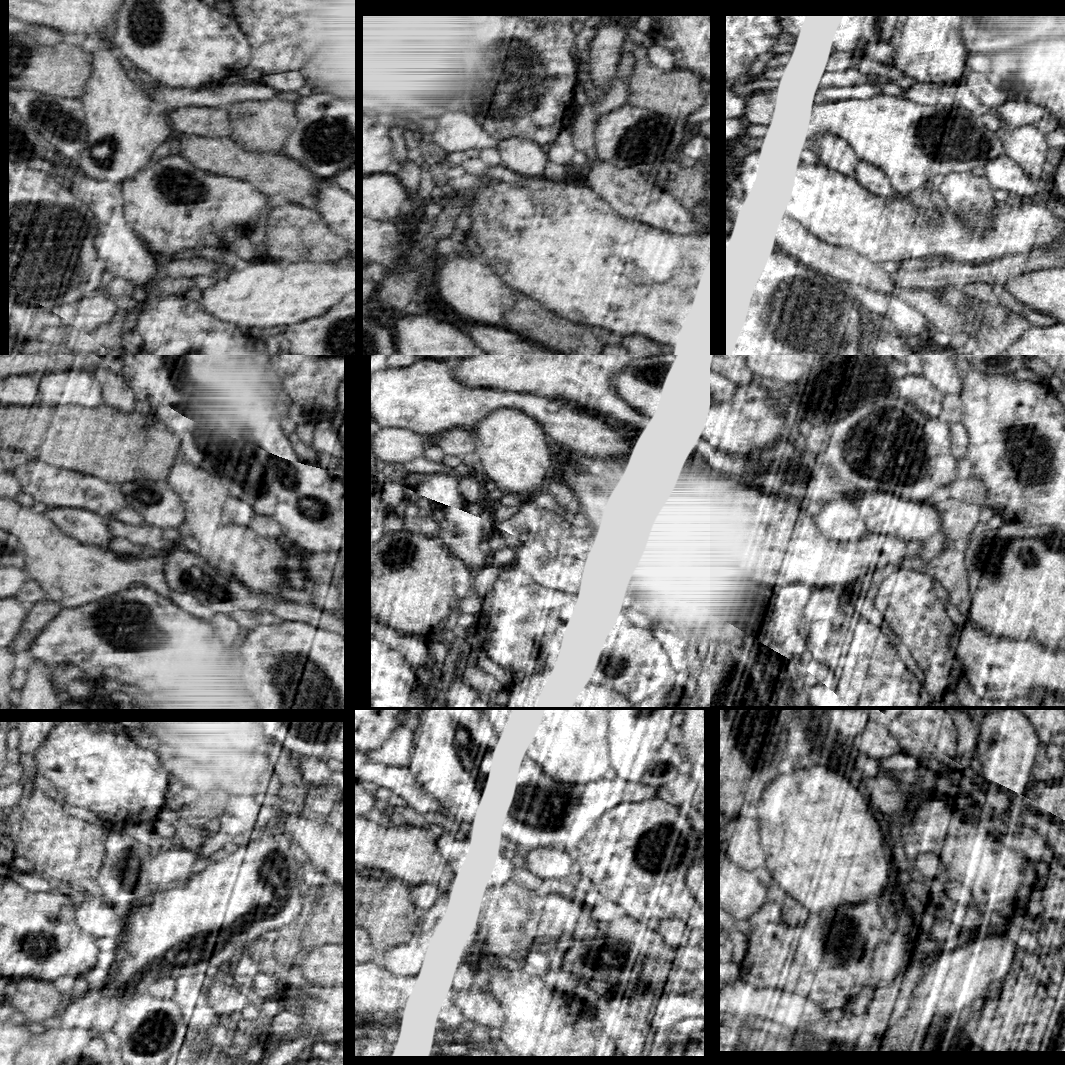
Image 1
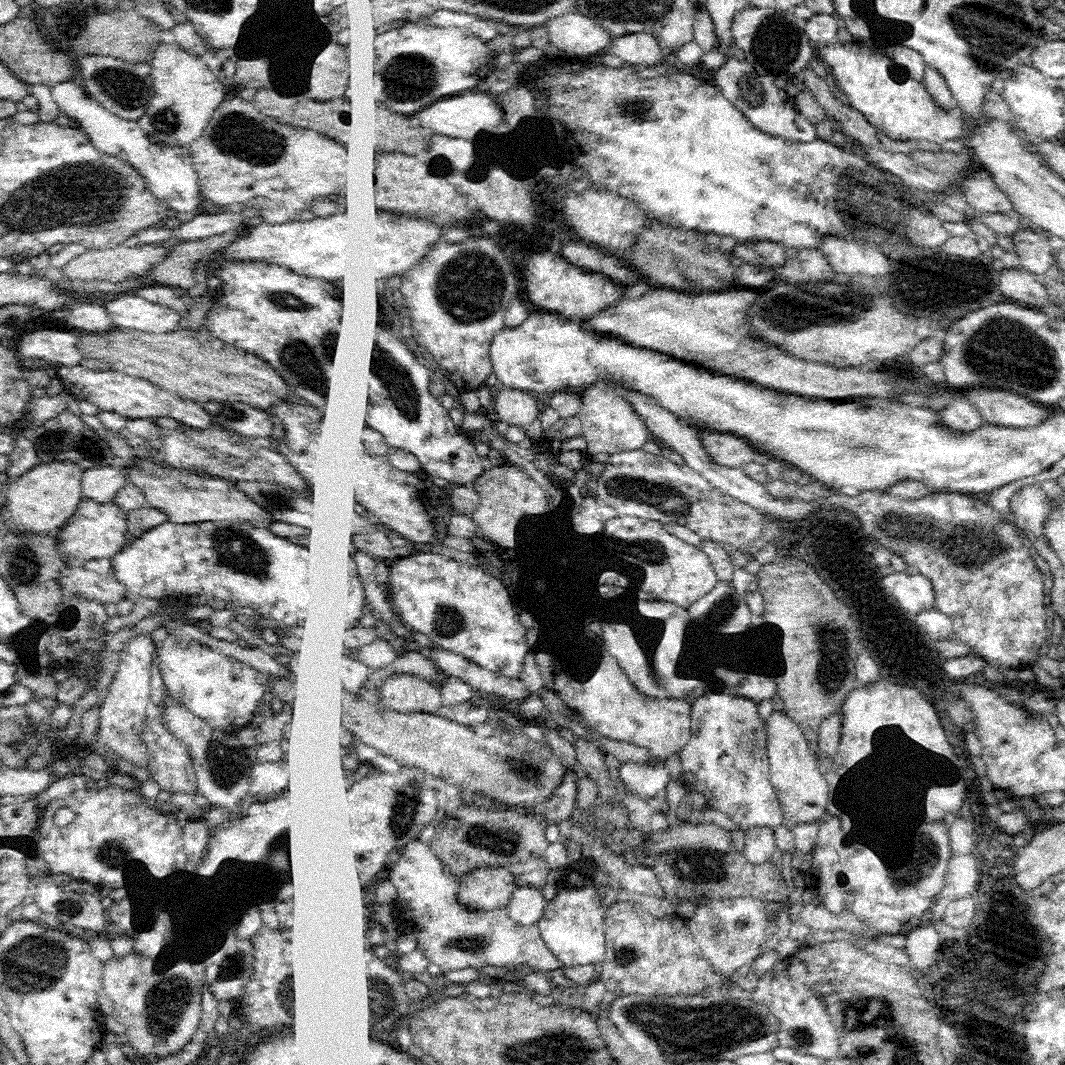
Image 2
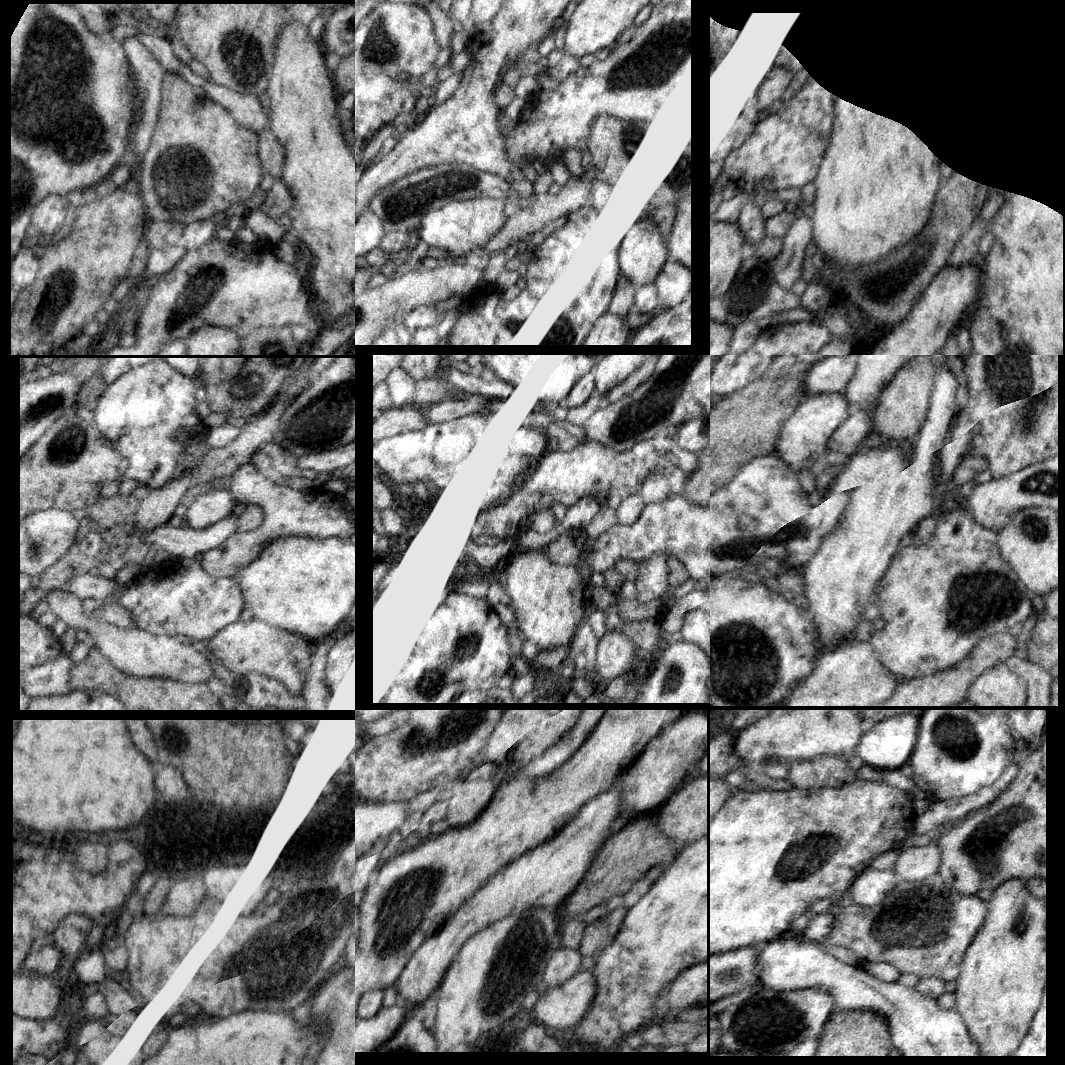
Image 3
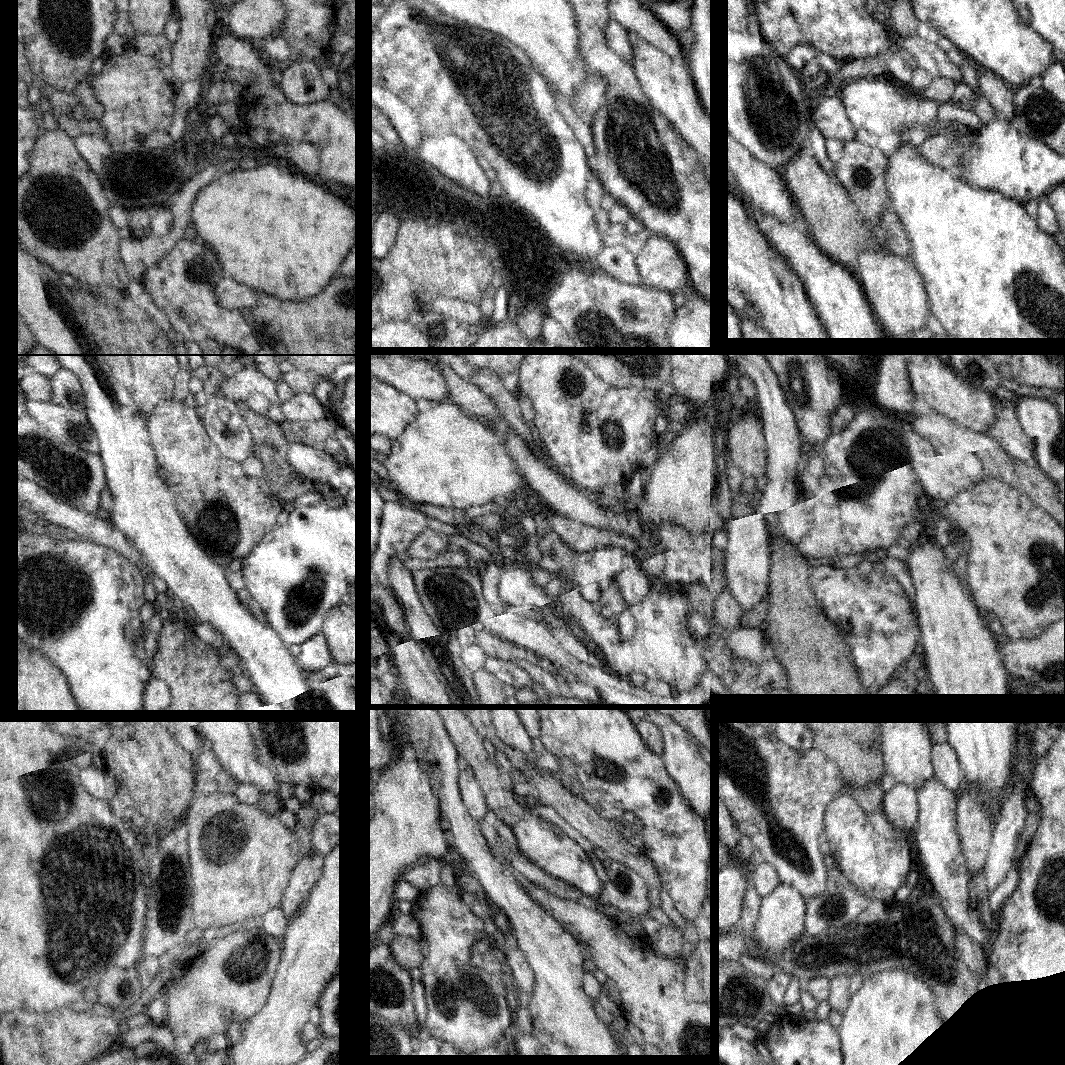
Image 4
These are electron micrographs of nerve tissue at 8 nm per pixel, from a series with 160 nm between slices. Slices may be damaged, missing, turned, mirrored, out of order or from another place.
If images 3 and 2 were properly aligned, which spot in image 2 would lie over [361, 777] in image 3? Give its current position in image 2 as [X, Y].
[747, 538]

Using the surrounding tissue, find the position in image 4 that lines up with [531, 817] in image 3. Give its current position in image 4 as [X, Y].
[741, 251]

